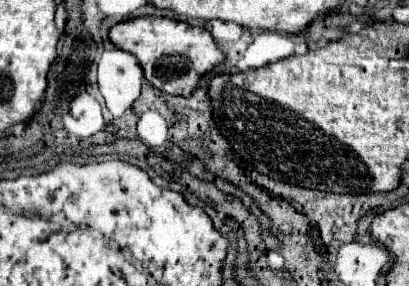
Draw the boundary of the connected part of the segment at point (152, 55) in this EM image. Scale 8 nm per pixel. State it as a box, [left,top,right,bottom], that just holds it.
[109,17,227,97]

